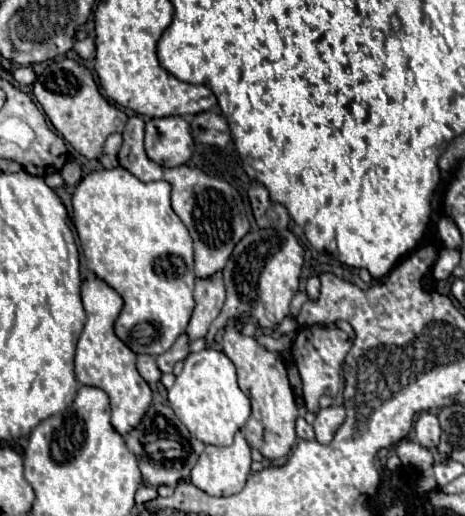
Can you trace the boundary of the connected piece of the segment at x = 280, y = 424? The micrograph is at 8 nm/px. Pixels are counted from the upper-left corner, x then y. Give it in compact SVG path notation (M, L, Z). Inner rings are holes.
M229 320L229 324L225 326L223 352L235 364L239 388L251 402L253 412L251 412L249 422L243 428L245 440L251 448L259 450L267 460L283 458L297 444L297 434L295 434L297 406L293 400L293 390L287 380L287 370L285 370L283 362L279 360L279 354L267 352L257 344L255 338L235 332L233 322L235 320Z

